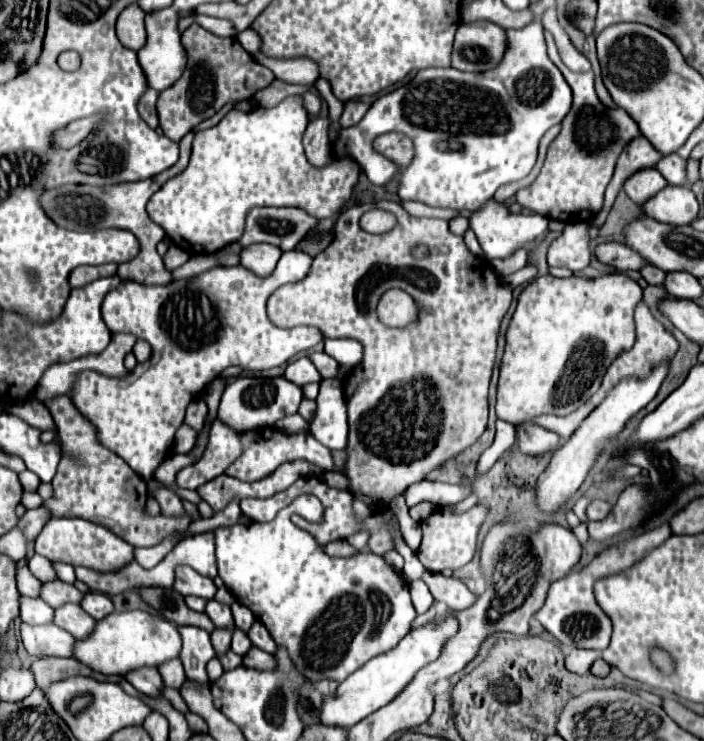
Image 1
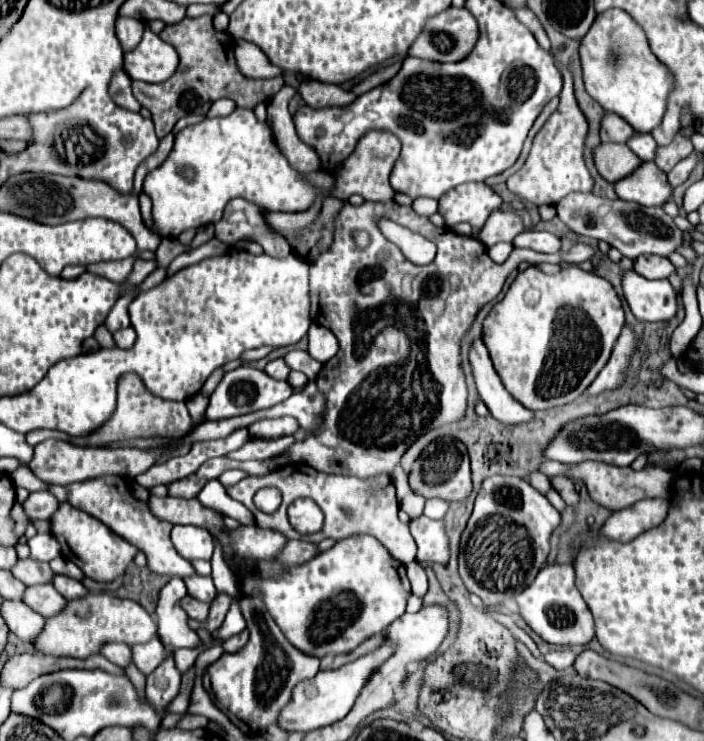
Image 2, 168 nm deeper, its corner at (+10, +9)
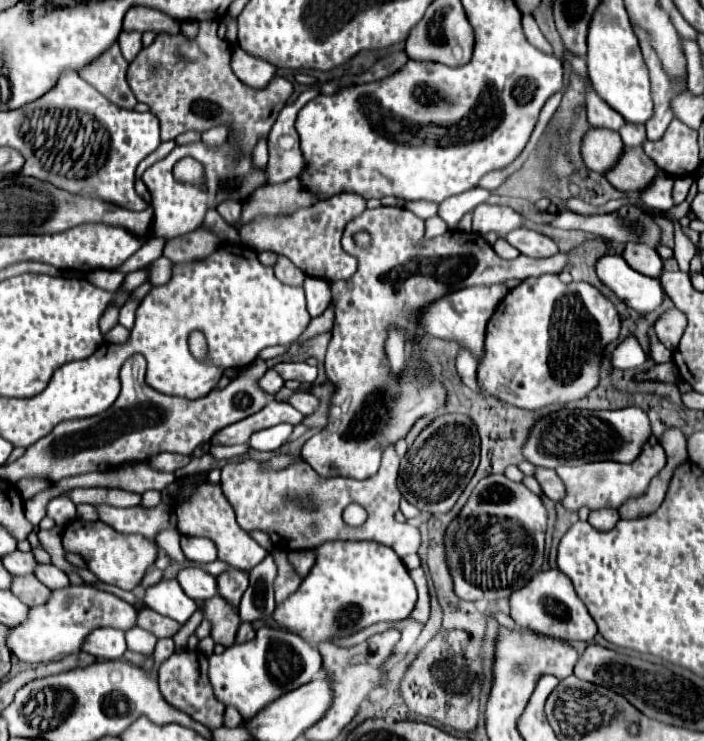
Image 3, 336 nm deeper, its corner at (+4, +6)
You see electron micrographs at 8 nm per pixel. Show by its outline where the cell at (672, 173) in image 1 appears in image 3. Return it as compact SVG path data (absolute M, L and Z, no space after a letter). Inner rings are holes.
M626 122L626 126L622 126L622 130L618 130L618 134L622 136L622 142L626 146L640 146L646 140L644 126L634 126L628 122Z

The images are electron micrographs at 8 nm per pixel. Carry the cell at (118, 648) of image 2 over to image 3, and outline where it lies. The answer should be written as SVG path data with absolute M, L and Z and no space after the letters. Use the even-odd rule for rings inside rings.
M94 630L90 638L86 638L86 646L82 646L82 652L88 652L102 660L118 660L122 658L126 650L126 640L122 630Z

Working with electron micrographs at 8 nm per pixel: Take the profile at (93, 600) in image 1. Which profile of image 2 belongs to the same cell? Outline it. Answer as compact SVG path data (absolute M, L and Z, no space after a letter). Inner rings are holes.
M56 575L52 583L54 583L54 587L56 587L68 601L80 599L80 597L88 595L86 587L84 587L80 581L76 581L76 579L72 579L72 577L66 577L66 575Z

